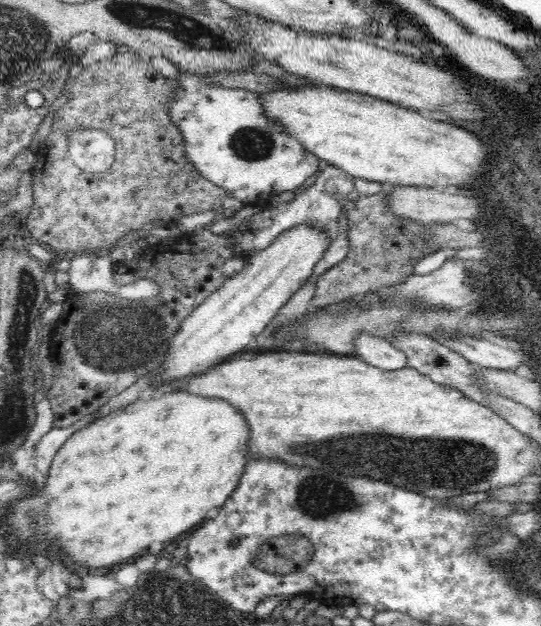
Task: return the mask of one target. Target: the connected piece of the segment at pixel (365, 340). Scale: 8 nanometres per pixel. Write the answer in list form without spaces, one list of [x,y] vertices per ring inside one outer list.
[[[363,332],[358,333],[351,342],[353,356],[362,359],[366,364],[389,371],[408,366],[407,354],[384,342],[382,337]]]

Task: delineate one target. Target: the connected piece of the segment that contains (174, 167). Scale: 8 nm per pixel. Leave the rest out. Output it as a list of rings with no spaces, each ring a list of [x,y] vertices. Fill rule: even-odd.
[[[127,51],[116,53],[101,62],[87,60],[86,66],[71,86],[69,99],[57,110],[57,113],[55,113],[51,133],[47,136],[46,140],[38,146],[35,155],[36,164],[30,170],[33,175],[33,204],[30,208],[29,215],[26,217],[28,229],[30,233],[32,233],[32,236],[34,236],[34,240],[43,246],[51,248],[56,254],[68,251],[73,251],[75,254],[88,252],[111,253],[113,242],[116,242],[118,238],[122,238],[124,234],[136,233],[136,230],[142,230],[142,226],[148,224],[148,222],[161,222],[164,227],[172,228],[180,218],[188,216],[188,214],[198,214],[198,212],[208,212],[208,210],[220,211],[220,204],[224,205],[227,192],[223,188],[212,184],[210,180],[202,176],[202,173],[194,167],[194,163],[190,163],[190,159],[188,159],[186,149],[184,148],[182,131],[178,130],[178,125],[174,124],[174,121],[170,120],[170,117],[166,114],[166,110],[168,110],[168,98],[170,98],[170,94],[172,94],[174,90],[178,90],[178,79],[156,73],[150,61],[144,62],[140,59],[139,52]],[[75,128],[100,129],[106,131],[115,140],[117,158],[108,171],[98,172],[98,174],[92,174],[92,172],[87,173],[81,168],[78,168],[70,160],[68,156],[69,136],[67,136],[67,132]]]

